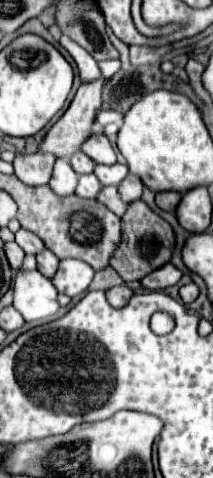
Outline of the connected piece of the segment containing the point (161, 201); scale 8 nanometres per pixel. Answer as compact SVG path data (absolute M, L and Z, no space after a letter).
M159 192L159 194L155 196L155 204L157 204L161 210L165 210L165 212L175 212L179 200L181 200L181 194L179 194L179 192Z

